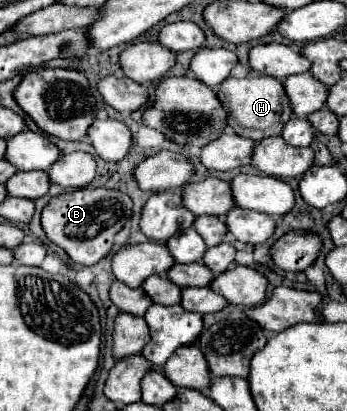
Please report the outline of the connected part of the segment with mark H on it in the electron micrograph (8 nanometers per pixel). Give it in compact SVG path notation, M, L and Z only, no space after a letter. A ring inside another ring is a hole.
M229 76L227 80L221 82L221 86L217 90L217 98L223 102L223 108L227 110L227 120L237 124L237 126L233 126L235 132L239 132L239 130L259 132L253 136L255 142L265 138L263 132L267 128L269 128L269 136L279 136L291 116L291 104L289 104L289 98L283 90L283 84L275 78L269 78L269 76L247 76L247 78Z

